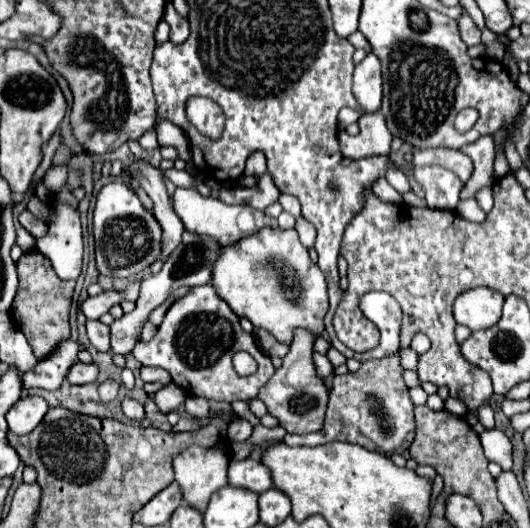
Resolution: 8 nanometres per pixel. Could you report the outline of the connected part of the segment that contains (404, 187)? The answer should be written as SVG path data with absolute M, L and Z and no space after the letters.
M391 170L391 176L387 176L387 182L389 182L397 192L401 192L401 194L411 192L409 180L407 180L407 178L399 178L399 172L395 172L395 170Z

